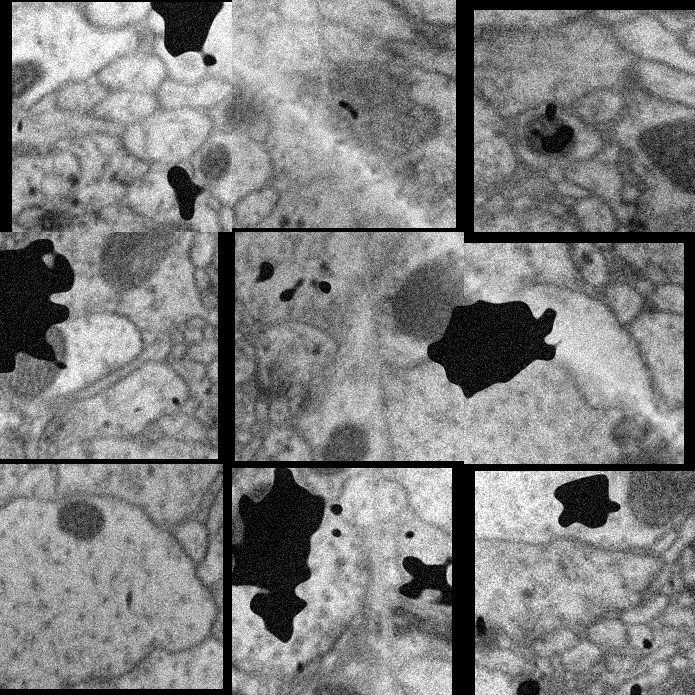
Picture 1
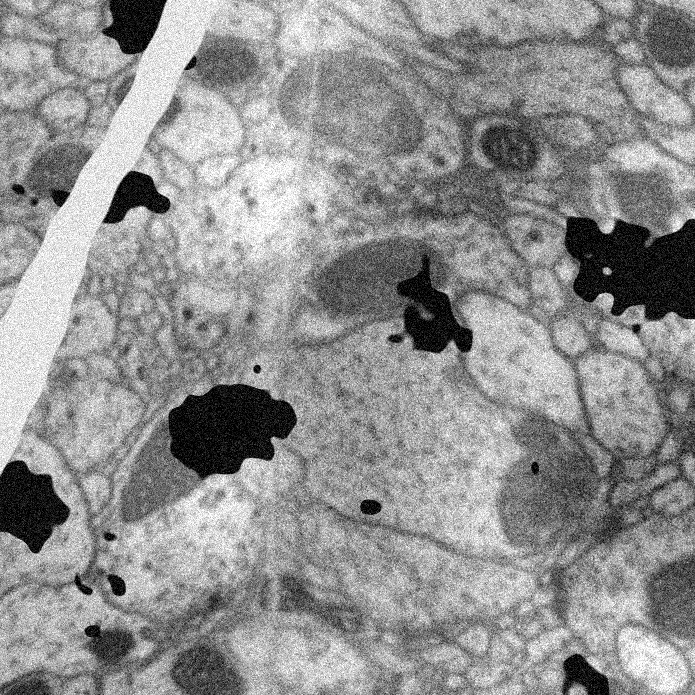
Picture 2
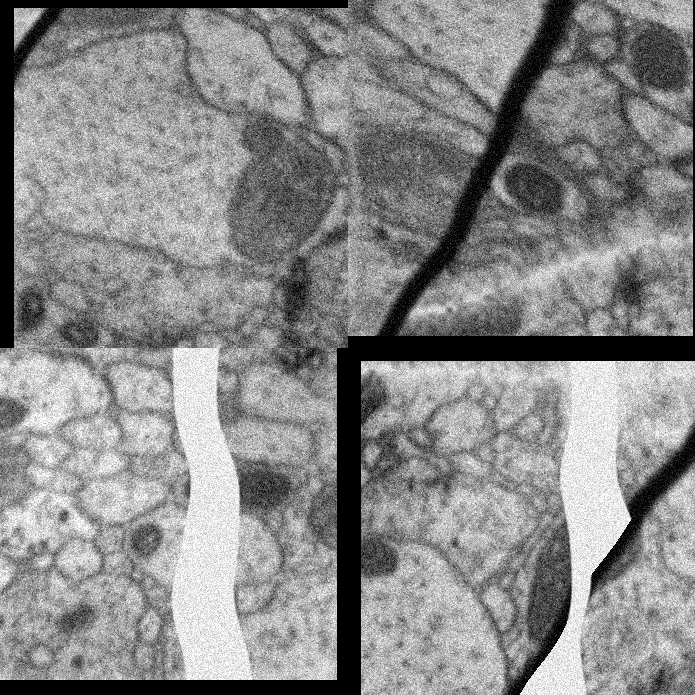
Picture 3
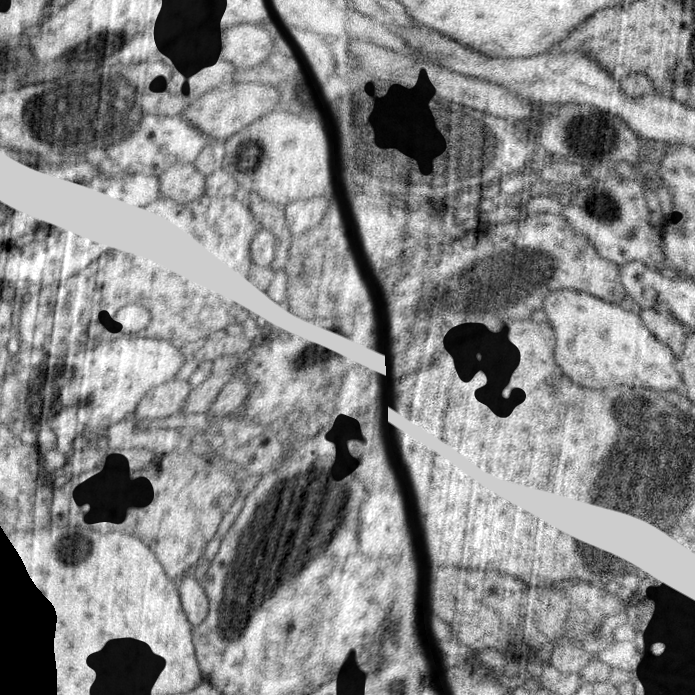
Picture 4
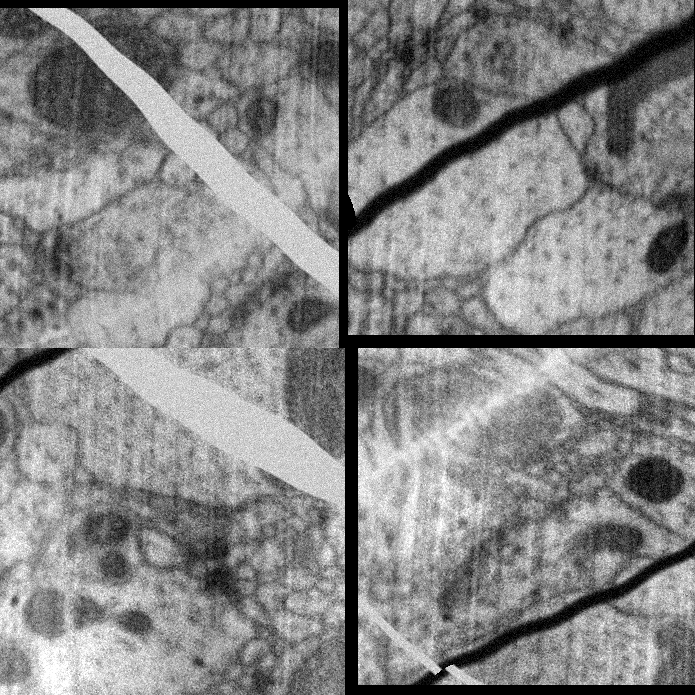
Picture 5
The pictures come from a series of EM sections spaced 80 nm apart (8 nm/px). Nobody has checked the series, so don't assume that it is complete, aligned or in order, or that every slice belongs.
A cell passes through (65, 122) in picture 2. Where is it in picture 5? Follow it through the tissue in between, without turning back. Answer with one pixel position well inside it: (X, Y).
(179, 169)

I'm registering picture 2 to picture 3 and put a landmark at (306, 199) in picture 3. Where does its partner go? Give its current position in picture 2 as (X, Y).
(568, 493)

